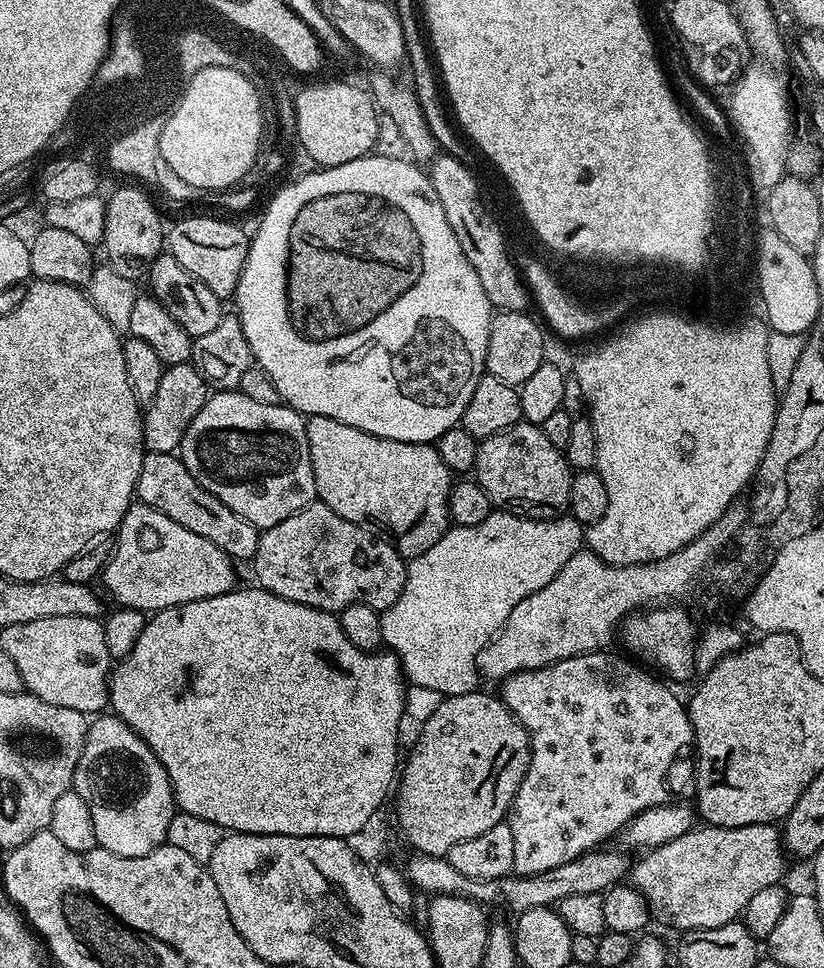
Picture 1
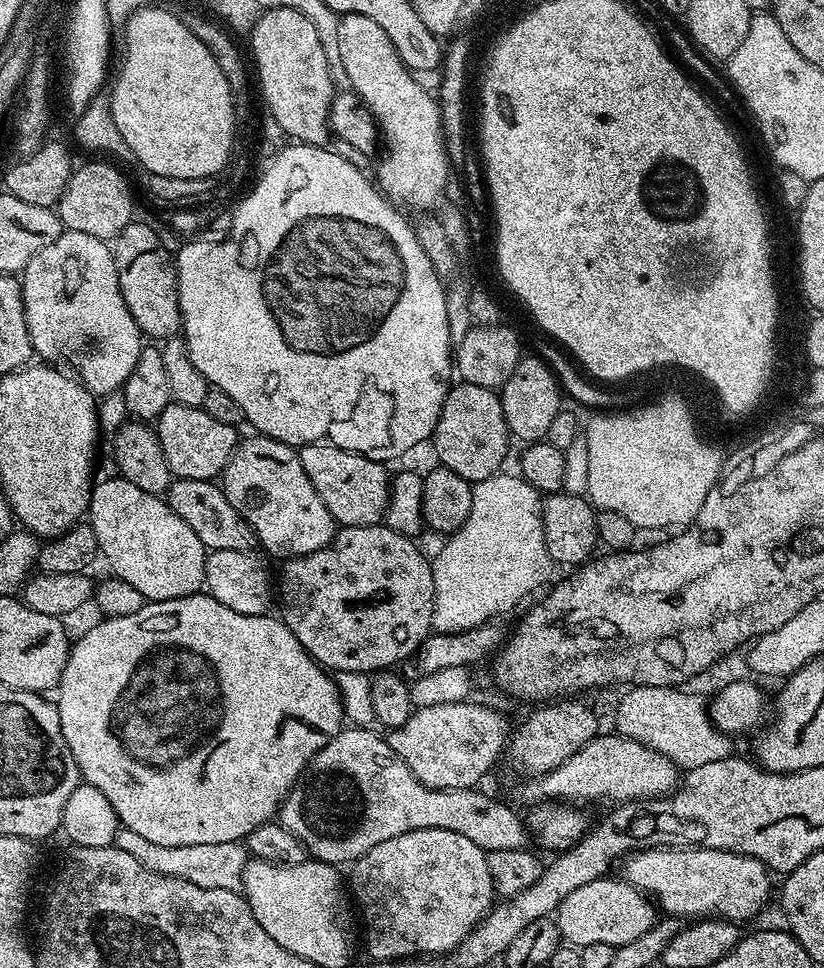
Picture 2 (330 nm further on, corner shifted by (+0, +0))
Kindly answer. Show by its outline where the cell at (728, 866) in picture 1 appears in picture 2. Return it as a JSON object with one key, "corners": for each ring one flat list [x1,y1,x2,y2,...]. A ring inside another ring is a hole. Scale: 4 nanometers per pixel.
{"corners":[[605,878,586,882,586,886,578,886,556,907,554,919,560,939,573,948,594,946,594,942,604,942,611,948,621,948,626,942,634,942,650,930,650,926,658,919,658,908,645,893,639,892,633,884,623,878]]}

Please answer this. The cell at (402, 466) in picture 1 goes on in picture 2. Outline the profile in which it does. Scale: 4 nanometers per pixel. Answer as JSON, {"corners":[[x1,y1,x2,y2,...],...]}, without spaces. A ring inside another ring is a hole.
{"corners":[[331,442,301,444,298,448,302,470,310,478,318,498,330,510,337,525,356,528,360,524,378,524,383,521,388,505,390,472,379,460,372,460,360,452,351,452]]}

